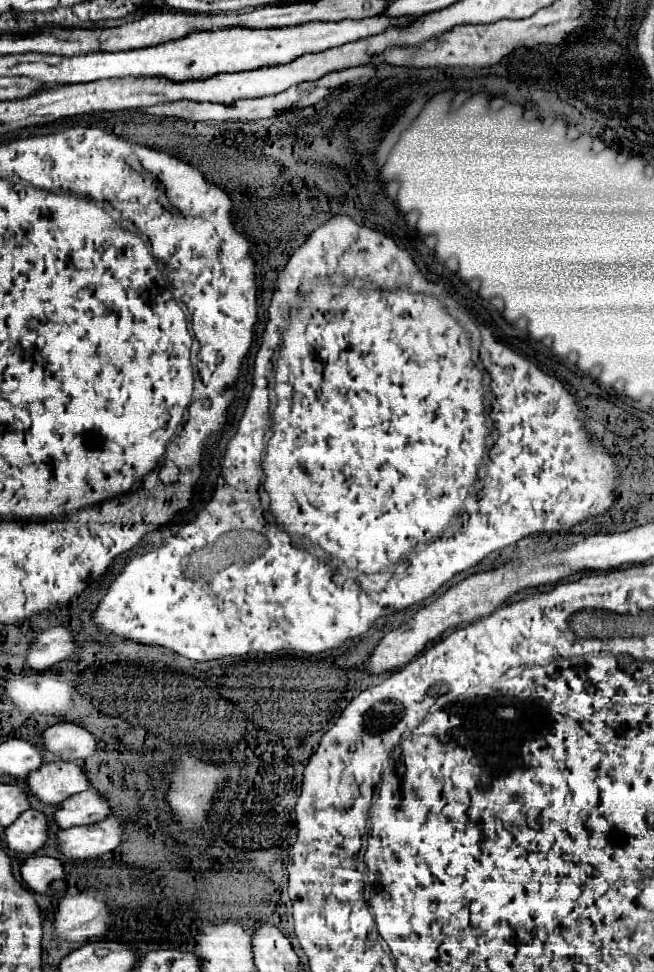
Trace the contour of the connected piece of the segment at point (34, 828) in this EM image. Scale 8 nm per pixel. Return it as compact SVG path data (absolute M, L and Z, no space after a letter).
M29 809L11 827L7 827L5 835L7 835L5 841L7 841L9 849L29 857L47 845L49 821L47 821L45 813Z

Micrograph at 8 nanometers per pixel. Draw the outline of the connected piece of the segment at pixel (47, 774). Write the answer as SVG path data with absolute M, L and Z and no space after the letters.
M69 761L41 765L27 777L27 785L37 799L49 805L59 805L65 799L91 789L89 775L79 765Z

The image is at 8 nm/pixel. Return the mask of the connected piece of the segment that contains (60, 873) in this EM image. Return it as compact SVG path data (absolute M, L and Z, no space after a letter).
M29 857L21 867L23 881L43 895L59 899L65 889L65 869L59 859L53 857Z

